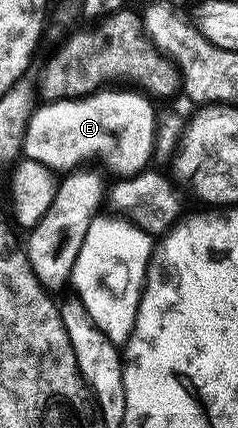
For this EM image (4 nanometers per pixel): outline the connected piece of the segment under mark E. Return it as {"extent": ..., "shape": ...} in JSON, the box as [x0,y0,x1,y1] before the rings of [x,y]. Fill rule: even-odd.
{"extent":[24,88,158,176],"shape":[[[102,88],[86,98],[68,98],[62,102],[46,102],[34,109],[25,128],[24,157],[39,160],[39,164],[54,172],[68,172],[80,167],[87,158],[102,158],[106,171],[114,170],[117,176],[132,176],[150,165],[156,136],[158,111],[144,93],[133,88]]]}

